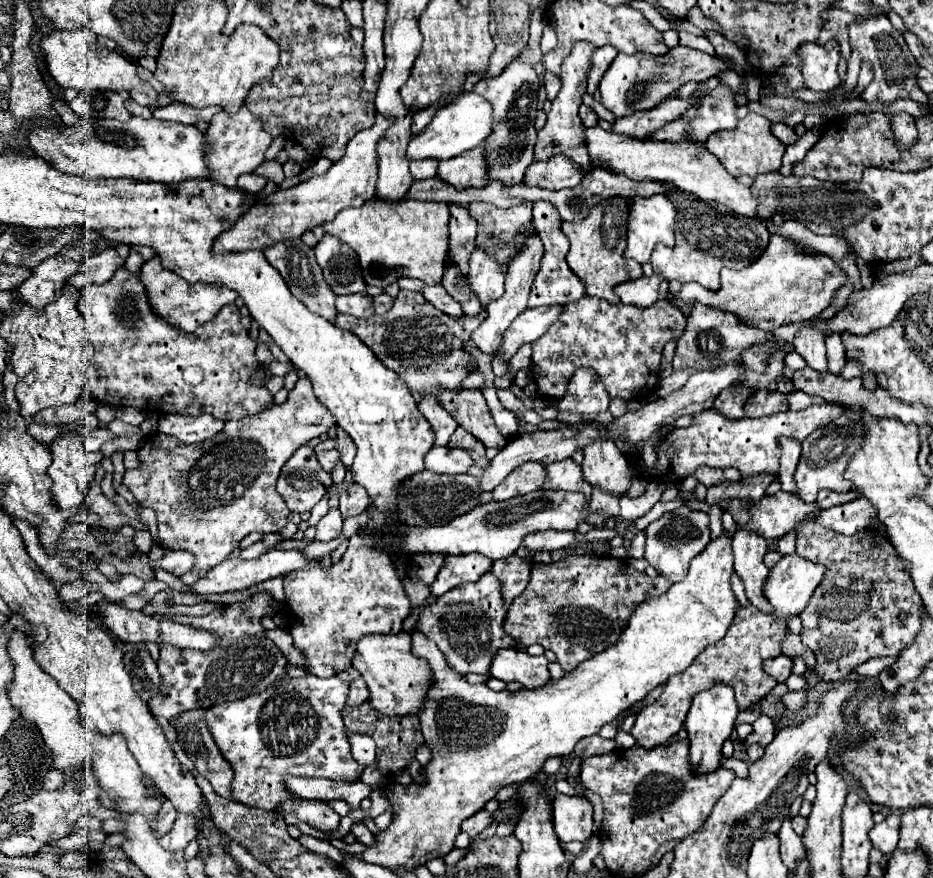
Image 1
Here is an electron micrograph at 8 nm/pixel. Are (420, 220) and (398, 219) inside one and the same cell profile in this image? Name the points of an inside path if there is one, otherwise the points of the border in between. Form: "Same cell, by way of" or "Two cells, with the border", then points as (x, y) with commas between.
Same cell, by way of (398, 224)

